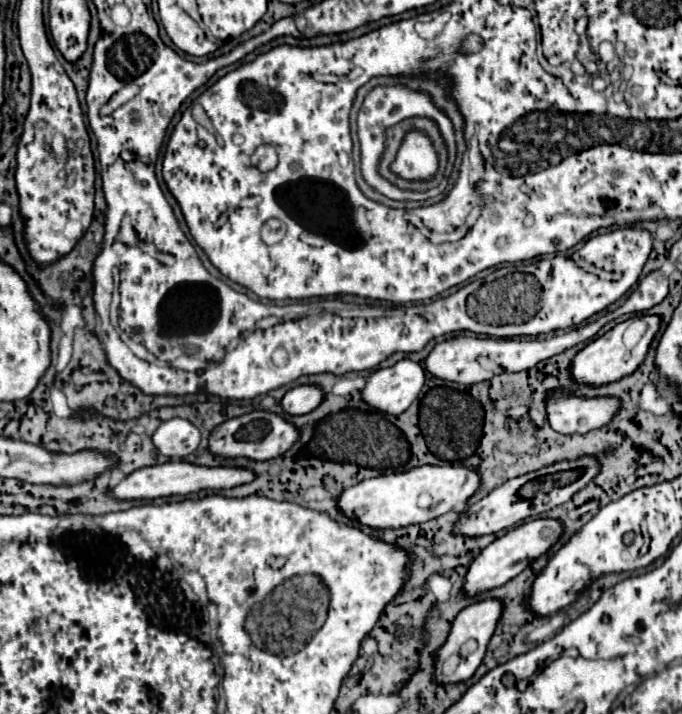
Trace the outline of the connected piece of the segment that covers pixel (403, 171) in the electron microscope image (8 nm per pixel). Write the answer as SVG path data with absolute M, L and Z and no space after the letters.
M410 131L390 169L404 179L430 179L438 169L438 155L424 133Z

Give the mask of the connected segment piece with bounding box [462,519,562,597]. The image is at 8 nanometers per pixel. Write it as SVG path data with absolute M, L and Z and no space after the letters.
M536 519L536 521L528 521L512 531L508 531L506 535L498 537L494 543L490 543L470 565L466 577L464 577L464 587L462 587L462 595L464 597L476 597L480 593L486 593L494 587L500 587L504 583L508 583L510 579L514 579L518 573L522 573L528 563L540 555L544 555L562 535L562 525L554 519Z

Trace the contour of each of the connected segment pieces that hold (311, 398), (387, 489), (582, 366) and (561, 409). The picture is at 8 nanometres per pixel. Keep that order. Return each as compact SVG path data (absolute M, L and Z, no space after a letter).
M300 385L290 389L282 397L282 407L288 415L306 415L322 403L322 391L312 385Z
M424 465L424 467L414 467L398 473L364 479L348 487L346 491L342 491L338 499L338 509L346 517L356 519L370 529L380 529L380 531L402 529L444 515L454 507L466 503L468 497L478 489L478 485L480 485L480 477L476 475L476 471L464 465L458 467Z
M646 315L648 317L648 329L644 331L644 335L640 337L640 341L636 343L636 347L632 349L626 349L624 341L622 341L622 335L624 331L630 327L632 319L630 321L624 321L624 323L618 323L612 331L604 333L602 337L594 339L592 343L588 343L580 353L576 353L576 357L572 359L572 379L580 385L590 385L590 387L602 387L602 385L608 385L608 383L614 383L614 381L620 381L622 377L626 375L632 375L640 363L644 361L646 353L648 353L648 347L654 339L654 335L658 333L660 329L660 317L656 315Z
M556 391L552 397L548 397L546 411L554 431L562 435L588 433L606 425L614 417L614 401L606 397L580 399L566 395L564 391Z

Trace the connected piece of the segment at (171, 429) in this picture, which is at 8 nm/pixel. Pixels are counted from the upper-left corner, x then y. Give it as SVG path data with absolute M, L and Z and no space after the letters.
M180 417L160 423L160 427L152 435L152 443L158 449L158 453L170 459L182 459L194 453L198 441L200 441L198 429L190 421Z

